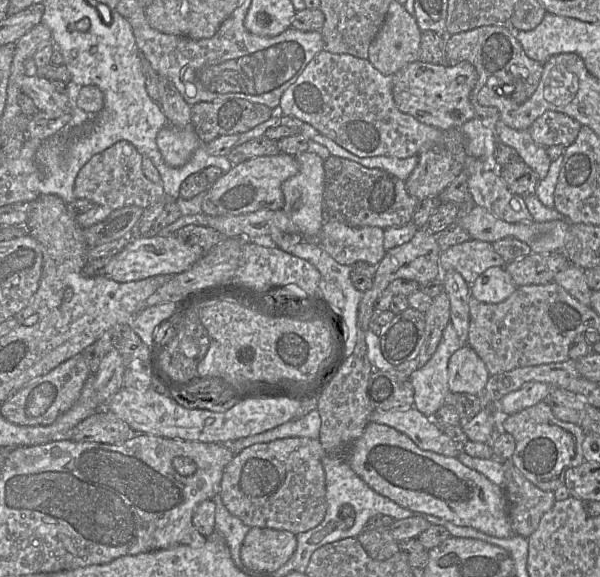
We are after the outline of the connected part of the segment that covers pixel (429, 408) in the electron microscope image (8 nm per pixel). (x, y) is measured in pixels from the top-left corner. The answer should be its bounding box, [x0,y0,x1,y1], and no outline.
[409,323,463,417]

